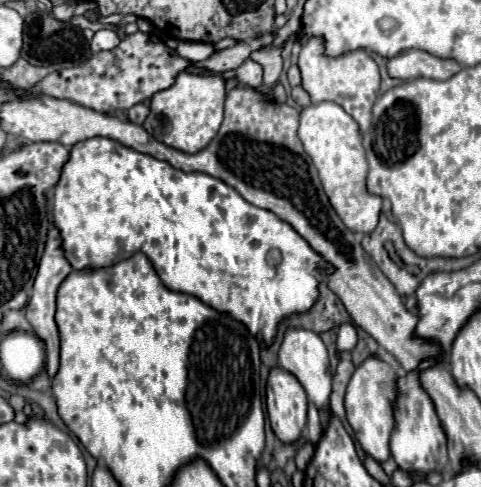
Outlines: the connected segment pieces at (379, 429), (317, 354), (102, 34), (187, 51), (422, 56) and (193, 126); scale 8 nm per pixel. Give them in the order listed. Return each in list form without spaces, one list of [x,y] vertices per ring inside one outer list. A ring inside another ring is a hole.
[[[368,357],[352,375],[348,389],[346,389],[346,419],[354,431],[354,439],[360,443],[360,447],[364,449],[366,455],[370,455],[372,459],[376,459],[378,463],[384,463],[390,457],[390,449],[388,449],[388,441],[390,441],[390,433],[394,427],[394,419],[392,419],[392,399],[396,397],[396,387],[392,387],[392,383],[396,381],[396,371],[384,363],[378,357]]]
[[[288,329],[278,353],[278,361],[280,361],[280,367],[290,371],[302,383],[302,387],[308,393],[308,401],[314,403],[318,411],[328,409],[330,393],[332,393],[332,373],[330,373],[326,345],[316,333],[306,329]]]
[[[102,29],[102,31],[96,31],[94,33],[92,43],[90,43],[90,49],[96,53],[96,51],[104,51],[104,49],[116,47],[116,43],[120,43],[118,33],[114,29]]]
[[[180,41],[180,45],[176,47],[176,51],[180,55],[184,55],[186,59],[192,59],[192,61],[206,59],[208,55],[214,53],[214,49],[212,49],[210,43],[188,43],[188,41]]]
[[[404,51],[404,55],[392,57],[388,61],[390,77],[404,81],[426,77],[426,79],[450,79],[462,67],[454,59],[440,59],[426,51]]]
[[[188,73],[176,77],[176,83],[164,91],[158,91],[150,99],[150,115],[144,121],[144,129],[158,141],[166,143],[184,153],[198,153],[204,149],[220,129],[224,115],[224,99],[226,99],[226,81],[220,75],[202,75]],[[164,125],[170,125],[170,131]]]

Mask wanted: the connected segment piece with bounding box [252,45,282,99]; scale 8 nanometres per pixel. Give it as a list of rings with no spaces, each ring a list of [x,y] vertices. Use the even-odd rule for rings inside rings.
[[[272,45],[270,49],[256,51],[256,55],[252,55],[252,59],[258,61],[264,67],[264,87],[260,87],[258,91],[264,93],[264,95],[268,95],[270,99],[272,99],[270,87],[272,87],[272,83],[278,81],[278,77],[282,73],[282,55],[280,53],[282,53],[282,47]]]

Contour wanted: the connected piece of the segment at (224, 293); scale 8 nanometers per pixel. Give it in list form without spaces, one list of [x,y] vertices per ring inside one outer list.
[[[104,137],[86,139],[70,149],[70,159],[54,187],[52,219],[60,233],[60,249],[72,269],[112,267],[142,251],[168,289],[194,295],[212,309],[228,313],[246,325],[264,347],[276,341],[280,321],[312,309],[316,299],[320,299],[320,281],[334,273],[334,267],[286,221],[272,215],[272,211],[248,203],[224,181],[206,173],[184,173],[166,161]]]

